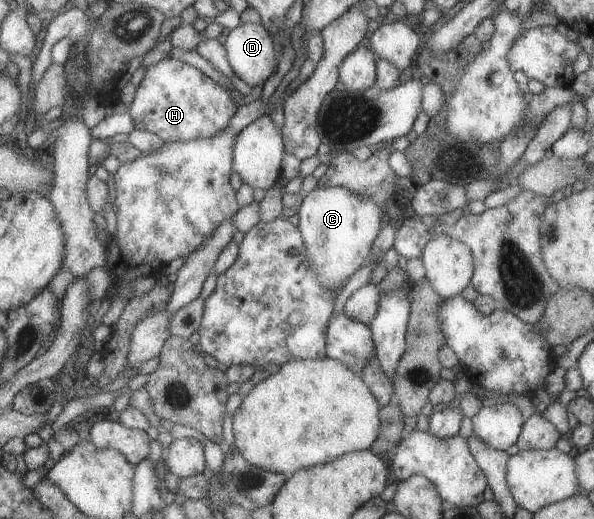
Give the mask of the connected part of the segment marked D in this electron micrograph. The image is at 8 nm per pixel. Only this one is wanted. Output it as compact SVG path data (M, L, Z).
M243 23L231 29L225 50L233 72L251 88L265 83L276 71L273 35L262 24Z

